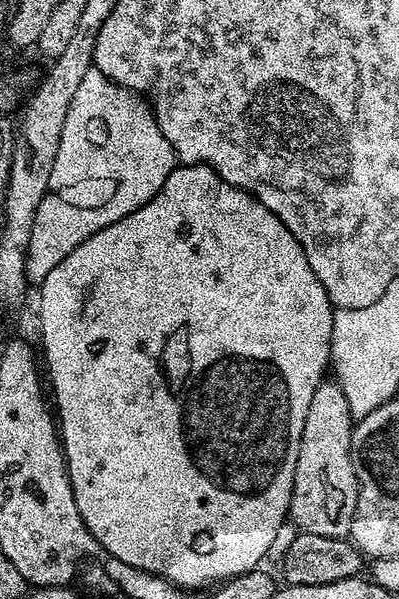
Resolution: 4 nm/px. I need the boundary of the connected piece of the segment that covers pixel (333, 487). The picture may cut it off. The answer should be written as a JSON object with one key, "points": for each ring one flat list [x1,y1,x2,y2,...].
{"points":[[335,380,321,382,314,392,314,400,310,400,310,412,306,412,306,424,298,444,298,464,294,468,294,488,288,505,288,518,297,526,297,531,342,539,351,535,354,508,358,500,358,484,352,467,353,425,354,419,348,411,342,388]]}

